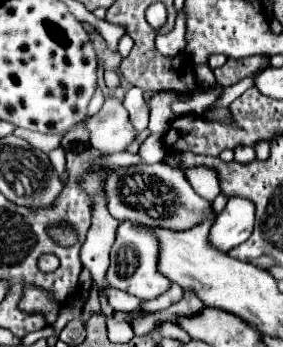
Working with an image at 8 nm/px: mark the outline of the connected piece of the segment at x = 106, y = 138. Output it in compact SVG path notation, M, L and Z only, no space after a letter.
M108 97L100 113L86 119L86 127L90 131L90 145L102 155L124 151L136 139L128 111L116 97Z

